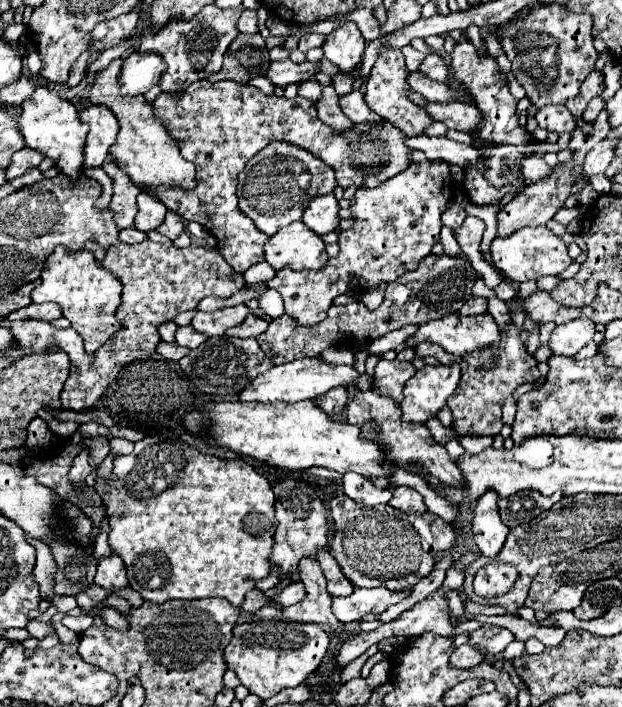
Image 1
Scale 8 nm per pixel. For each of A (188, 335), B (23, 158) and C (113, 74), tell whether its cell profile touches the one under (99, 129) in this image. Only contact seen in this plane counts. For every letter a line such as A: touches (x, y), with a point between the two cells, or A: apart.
A: apart
B: apart
C: touches (115, 117)

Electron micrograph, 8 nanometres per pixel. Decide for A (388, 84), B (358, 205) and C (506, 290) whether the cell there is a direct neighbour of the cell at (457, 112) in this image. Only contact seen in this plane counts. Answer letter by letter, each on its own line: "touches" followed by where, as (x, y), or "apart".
A: touches (428, 114)
B: apart
C: apart

